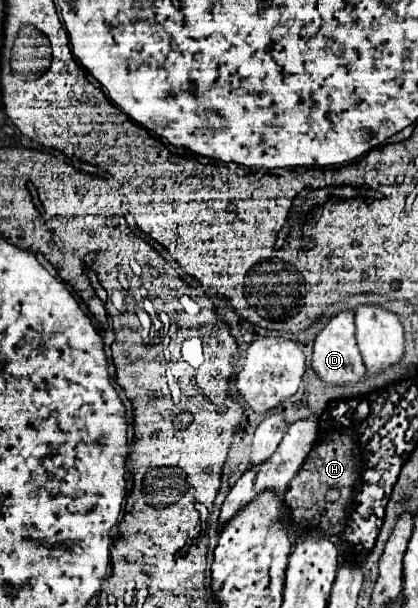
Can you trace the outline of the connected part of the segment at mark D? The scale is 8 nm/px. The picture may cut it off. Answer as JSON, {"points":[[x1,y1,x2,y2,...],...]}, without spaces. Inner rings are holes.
{"points":[[344,311,336,317,332,317,326,327,320,331,314,343,314,355,312,355,312,369,314,373,328,385,350,385,358,383,366,377,366,367,362,363,356,337,354,337,354,313]]}

